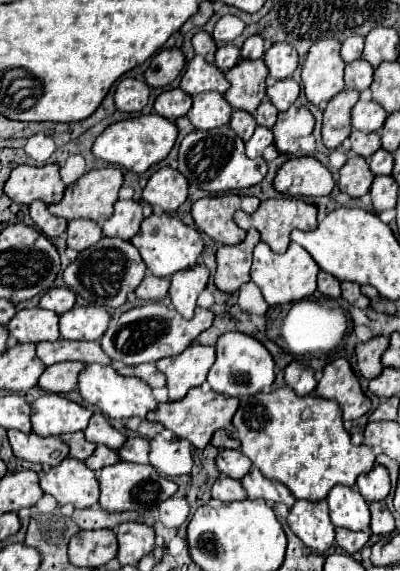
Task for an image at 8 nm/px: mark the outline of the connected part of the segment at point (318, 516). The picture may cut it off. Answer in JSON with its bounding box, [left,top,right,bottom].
[288,501,334,553]

